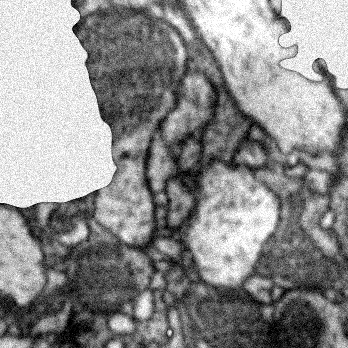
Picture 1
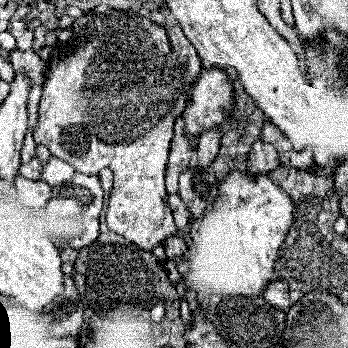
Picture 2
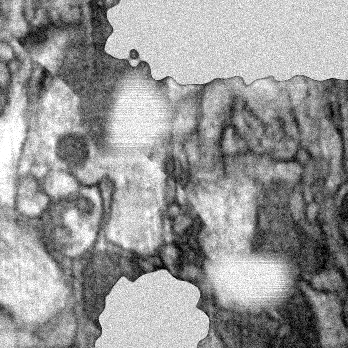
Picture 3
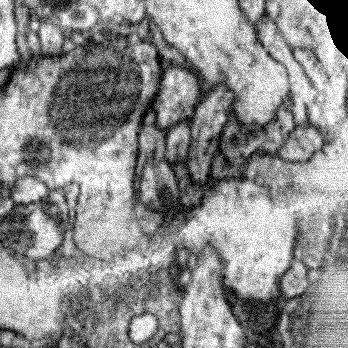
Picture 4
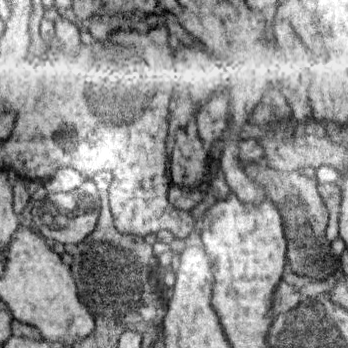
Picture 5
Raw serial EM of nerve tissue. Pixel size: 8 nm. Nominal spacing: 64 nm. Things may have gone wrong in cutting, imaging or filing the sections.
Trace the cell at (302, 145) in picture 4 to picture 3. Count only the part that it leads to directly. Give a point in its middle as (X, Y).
(286, 151)

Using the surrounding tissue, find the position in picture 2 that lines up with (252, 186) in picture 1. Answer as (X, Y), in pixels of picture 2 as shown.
(267, 189)

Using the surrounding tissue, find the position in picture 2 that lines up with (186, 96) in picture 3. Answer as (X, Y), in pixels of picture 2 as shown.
(214, 111)

